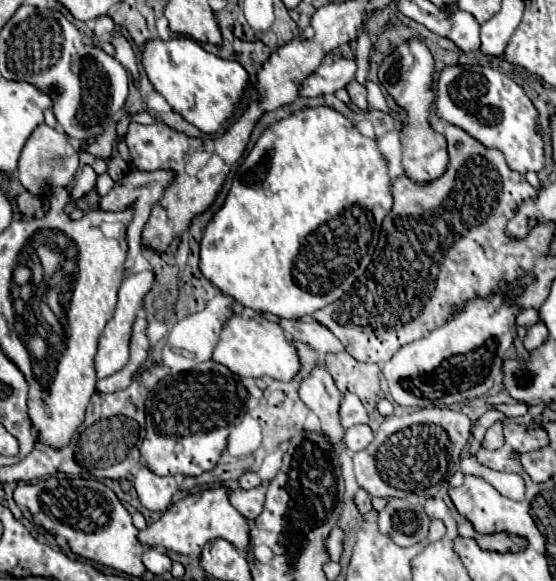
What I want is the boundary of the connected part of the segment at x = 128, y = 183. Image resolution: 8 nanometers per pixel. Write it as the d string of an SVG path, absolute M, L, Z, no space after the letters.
M129 171L121 181L115 183L115 187L99 199L99 205L97 209L99 211L125 211L127 207L133 209L133 219L127 227L127 243L129 243L129 251L127 251L127 261L125 261L125 271L129 271L135 263L135 257L137 257L137 247L141 249L141 231L143 231L143 225L147 223L149 219L149 213L151 213L151 207L161 199L163 195L163 189L167 187L167 183L171 181L173 173L171 171L153 171L153 173L141 173L141 171Z

